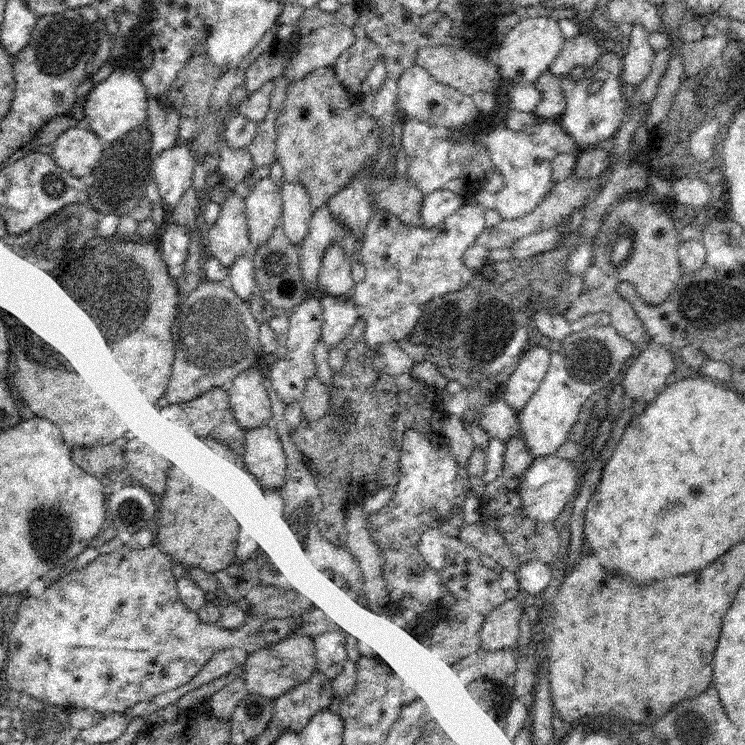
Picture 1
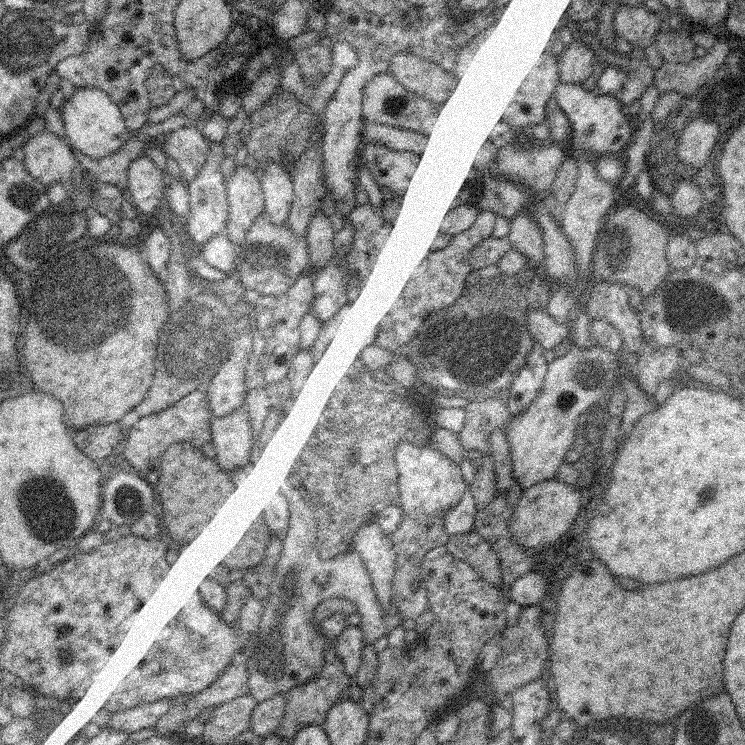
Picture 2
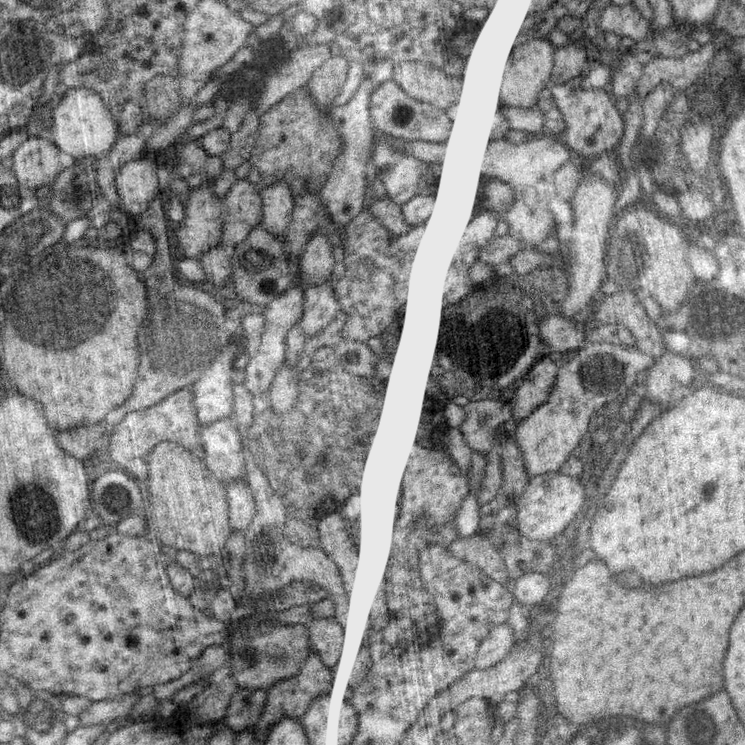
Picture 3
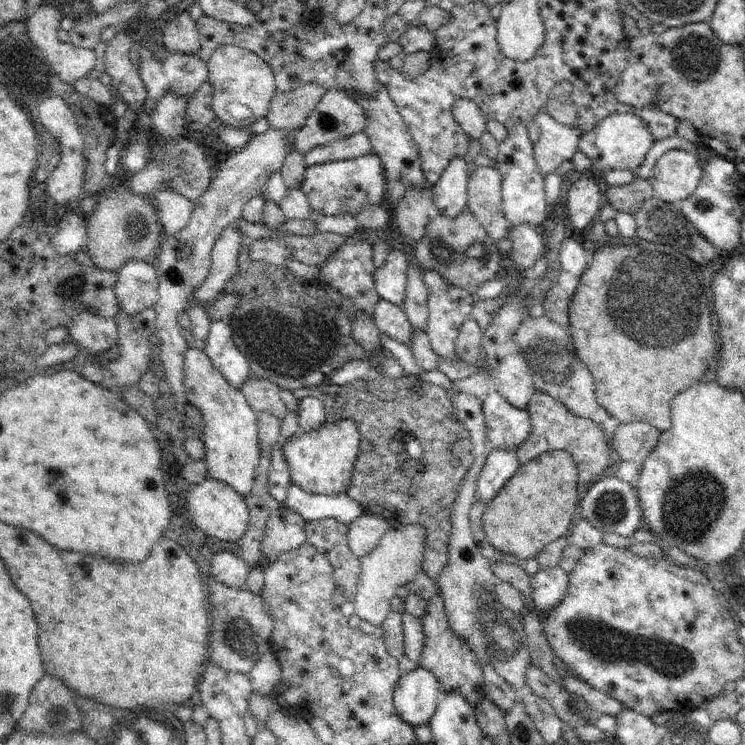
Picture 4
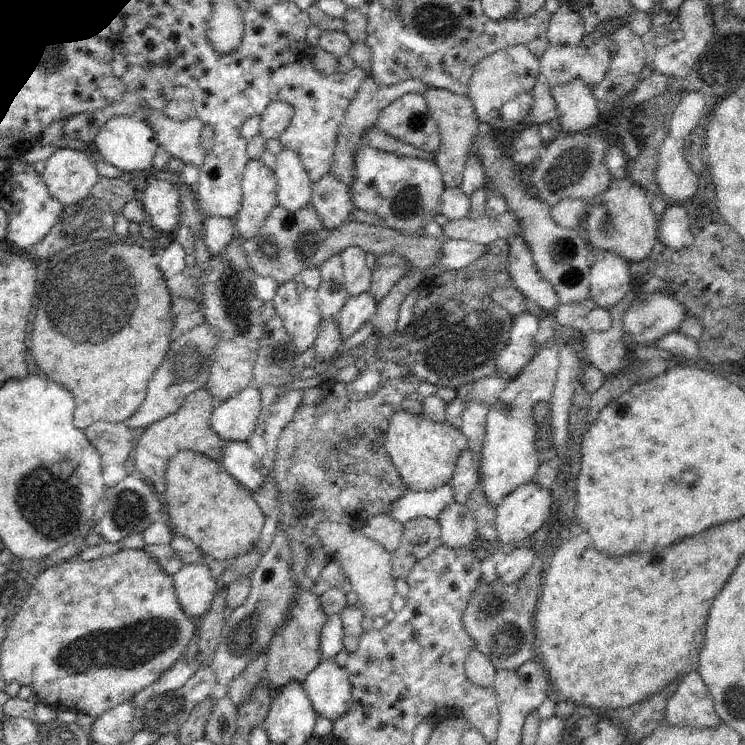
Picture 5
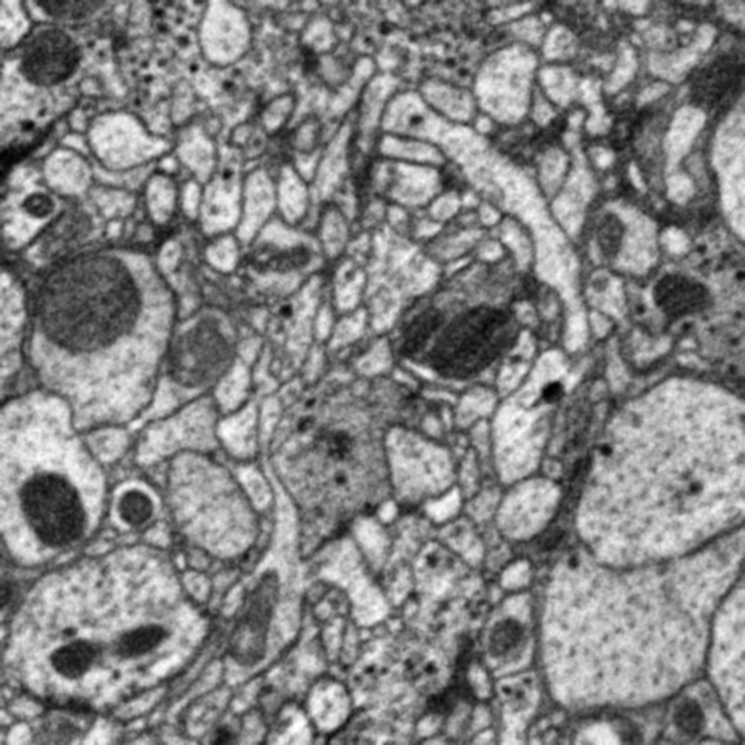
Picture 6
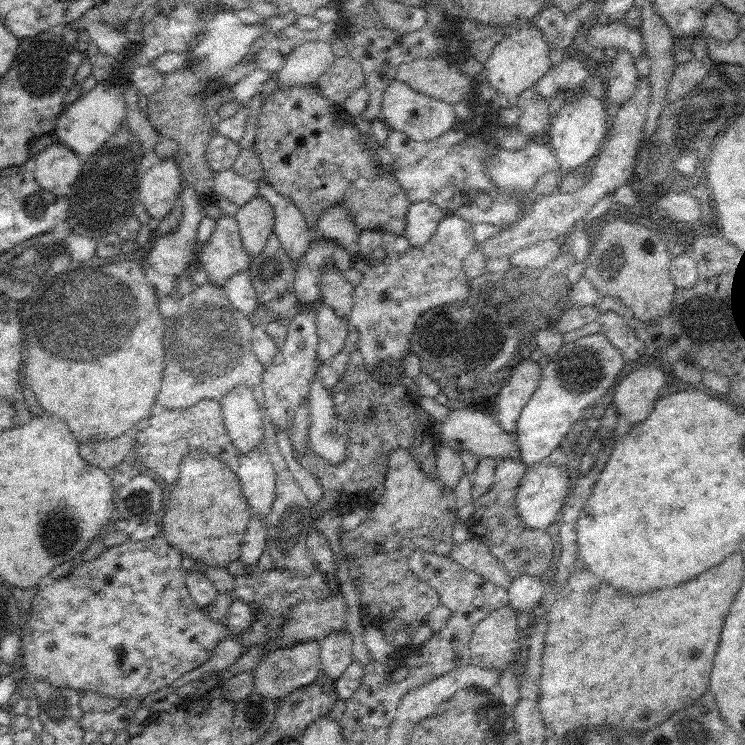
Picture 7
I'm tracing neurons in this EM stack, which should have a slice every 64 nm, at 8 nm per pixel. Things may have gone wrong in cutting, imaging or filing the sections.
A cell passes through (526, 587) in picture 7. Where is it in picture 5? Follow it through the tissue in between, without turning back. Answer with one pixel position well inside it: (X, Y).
(512, 568)

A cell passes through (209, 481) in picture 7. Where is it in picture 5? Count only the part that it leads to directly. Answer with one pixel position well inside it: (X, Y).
(203, 501)

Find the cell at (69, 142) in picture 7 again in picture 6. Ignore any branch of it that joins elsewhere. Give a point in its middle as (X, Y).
(118, 139)

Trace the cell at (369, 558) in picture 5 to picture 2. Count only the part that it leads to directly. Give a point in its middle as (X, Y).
(289, 650)

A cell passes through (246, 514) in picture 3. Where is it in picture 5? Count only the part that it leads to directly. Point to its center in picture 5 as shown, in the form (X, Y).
(239, 459)

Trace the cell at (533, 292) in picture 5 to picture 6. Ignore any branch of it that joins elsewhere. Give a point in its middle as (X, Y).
(513, 235)

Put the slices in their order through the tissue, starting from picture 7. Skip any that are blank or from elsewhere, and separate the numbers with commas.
7, 1, 3, 2, 6, 4, 5

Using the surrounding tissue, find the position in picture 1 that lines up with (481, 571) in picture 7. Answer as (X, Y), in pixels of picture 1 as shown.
(494, 558)

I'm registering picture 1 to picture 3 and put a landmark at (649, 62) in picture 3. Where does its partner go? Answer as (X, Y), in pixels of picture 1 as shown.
(661, 44)

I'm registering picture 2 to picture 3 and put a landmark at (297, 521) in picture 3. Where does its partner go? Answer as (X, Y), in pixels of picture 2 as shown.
(330, 535)

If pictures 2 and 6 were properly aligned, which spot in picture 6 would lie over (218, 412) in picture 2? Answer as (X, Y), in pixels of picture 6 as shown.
(227, 418)

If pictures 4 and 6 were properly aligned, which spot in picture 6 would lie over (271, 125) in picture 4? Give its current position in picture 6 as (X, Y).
(473, 125)

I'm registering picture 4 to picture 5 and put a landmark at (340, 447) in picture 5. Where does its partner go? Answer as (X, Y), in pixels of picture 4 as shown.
(404, 447)

